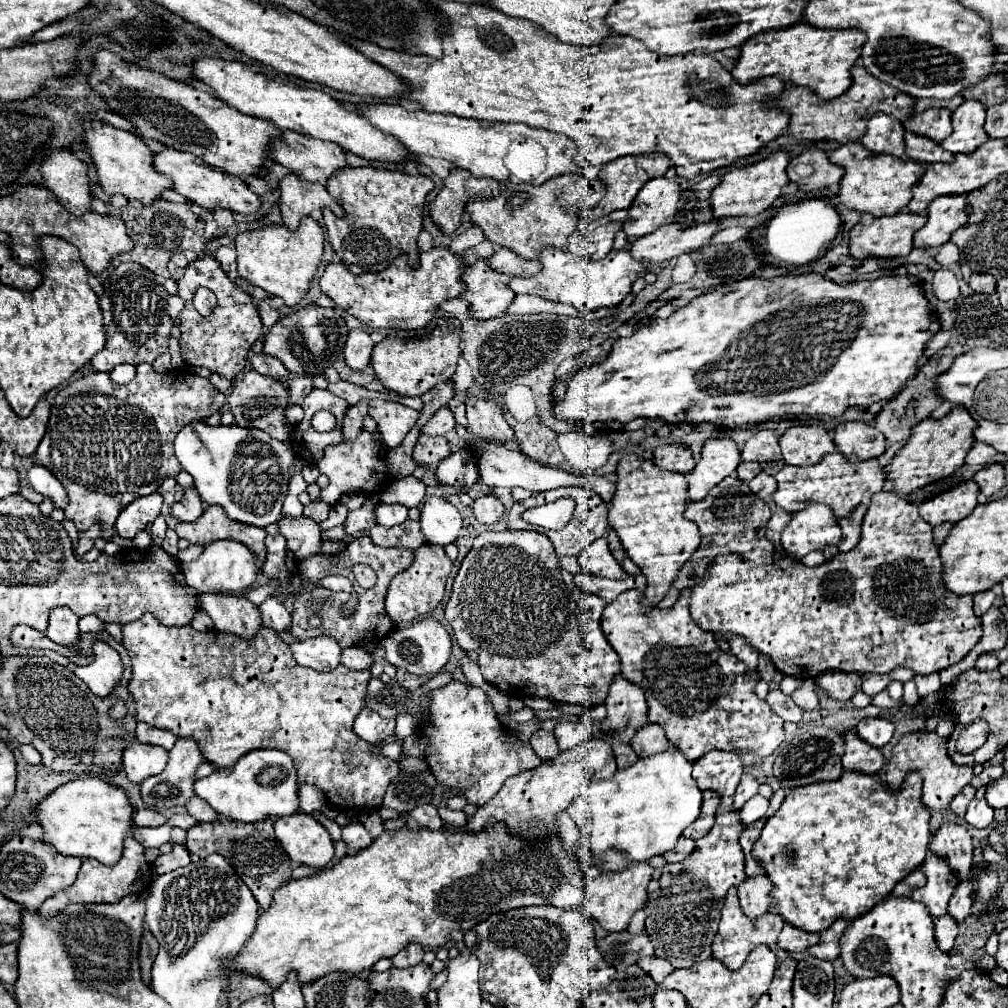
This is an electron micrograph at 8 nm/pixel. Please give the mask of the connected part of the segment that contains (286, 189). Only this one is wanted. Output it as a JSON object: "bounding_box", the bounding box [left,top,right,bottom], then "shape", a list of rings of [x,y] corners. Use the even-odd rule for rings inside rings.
{"bounding_box":[280,173,344,229],"shape":[[[288,173],[280,185],[280,211],[288,229],[296,229],[304,215],[310,215],[316,209],[330,207],[338,217],[344,213],[342,205],[328,195],[322,183],[310,183],[296,173]]]}

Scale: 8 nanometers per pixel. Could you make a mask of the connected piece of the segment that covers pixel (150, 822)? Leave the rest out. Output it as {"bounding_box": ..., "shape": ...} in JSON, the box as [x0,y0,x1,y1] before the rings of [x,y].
{"bounding_box":[134,809,168,827],"shape":[[[152,809],[134,811],[134,825],[136,827],[158,827],[164,823],[168,823],[168,817],[160,811],[152,811]]]}

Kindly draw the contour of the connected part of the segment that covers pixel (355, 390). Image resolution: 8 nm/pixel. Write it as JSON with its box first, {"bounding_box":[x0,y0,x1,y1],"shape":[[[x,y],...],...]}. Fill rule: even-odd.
{"bounding_box":[328,379,382,405],"shape":[[[342,379],[336,381],[336,383],[328,383],[328,389],[334,395],[346,399],[350,405],[356,403],[356,401],[360,401],[360,399],[380,399],[382,397],[382,393],[378,393],[378,391],[368,391],[366,387],[360,387],[360,385],[342,381]]]}

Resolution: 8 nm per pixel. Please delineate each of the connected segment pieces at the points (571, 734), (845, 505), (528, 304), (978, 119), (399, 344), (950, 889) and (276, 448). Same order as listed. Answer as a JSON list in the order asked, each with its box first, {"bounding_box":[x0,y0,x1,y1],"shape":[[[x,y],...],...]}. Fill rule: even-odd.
[{"bounding_box":[554,721,592,751],"shape":[[[562,721],[556,725],[554,735],[556,735],[560,751],[566,751],[566,749],[572,749],[578,743],[586,741],[592,735],[592,725],[586,721],[576,721],[576,723]]]},{"bounding_box":[774,453,886,519],"shape":[[[830,453],[824,455],[816,465],[810,467],[792,467],[792,465],[784,465],[774,479],[778,481],[778,489],[774,491],[774,501],[778,507],[786,509],[788,513],[796,513],[798,509],[806,507],[806,503],[810,501],[818,501],[828,505],[836,519],[840,517],[848,517],[850,511],[858,505],[868,501],[874,493],[882,491],[882,485],[886,481],[886,471],[884,467],[878,463],[878,459],[866,459],[862,463],[850,463],[846,461],[844,455]]]},{"bounding_box":[508,295,578,315],"shape":[[[516,295],[514,303],[508,307],[508,313],[560,313],[560,315],[578,315],[578,311],[570,305],[562,305],[562,303],[554,303],[548,299],[542,299],[538,295]]]},{"bounding_box":[940,99,988,153],"shape":[[[976,99],[964,101],[952,113],[952,135],[946,137],[940,145],[950,153],[972,153],[988,139],[984,131],[984,117],[986,109],[982,103]]]},{"bounding_box":[372,317,460,397],"shape":[[[440,317],[434,331],[422,339],[404,341],[396,335],[384,337],[372,351],[372,367],[376,377],[384,383],[386,389],[392,389],[398,395],[420,397],[436,383],[450,379],[456,371],[460,357],[460,321],[456,317]]]},{"bounding_box":[912,855,958,919],"shape":[[[938,855],[926,857],[926,861],[920,865],[920,871],[926,875],[926,885],[916,889],[912,893],[912,899],[926,903],[930,915],[938,919],[946,913],[950,895],[954,893],[958,883],[958,875],[954,875],[950,865],[946,863],[946,857]]]},{"bounding_box":[174,421,296,527],"shape":[[[194,421],[188,423],[188,427],[182,427],[182,431],[178,431],[174,439],[174,451],[182,469],[186,469],[194,477],[194,487],[198,489],[202,501],[206,501],[208,505],[220,505],[230,519],[256,527],[266,527],[268,523],[276,523],[282,517],[282,503],[286,499],[290,481],[288,467],[296,457],[290,443],[276,441],[264,431],[252,427],[238,427],[238,425],[212,427],[204,421]]]}]

